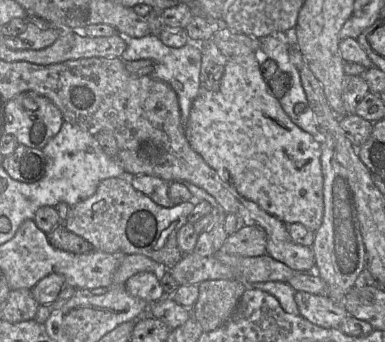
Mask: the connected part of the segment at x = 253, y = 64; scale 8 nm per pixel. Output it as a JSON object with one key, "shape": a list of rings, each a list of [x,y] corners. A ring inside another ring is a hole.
{"shape":[[[257,53],[230,57],[225,64],[219,89],[208,91],[200,87],[199,95],[194,100],[190,110],[188,123],[185,127],[185,136],[190,147],[224,180],[228,181],[242,197],[256,203],[264,211],[285,224],[301,223],[311,232],[315,232],[320,227],[324,214],[323,176],[320,164],[321,145],[309,133],[296,126],[284,112],[279,101],[269,93],[266,80],[260,72],[259,58],[260,55]]]}

